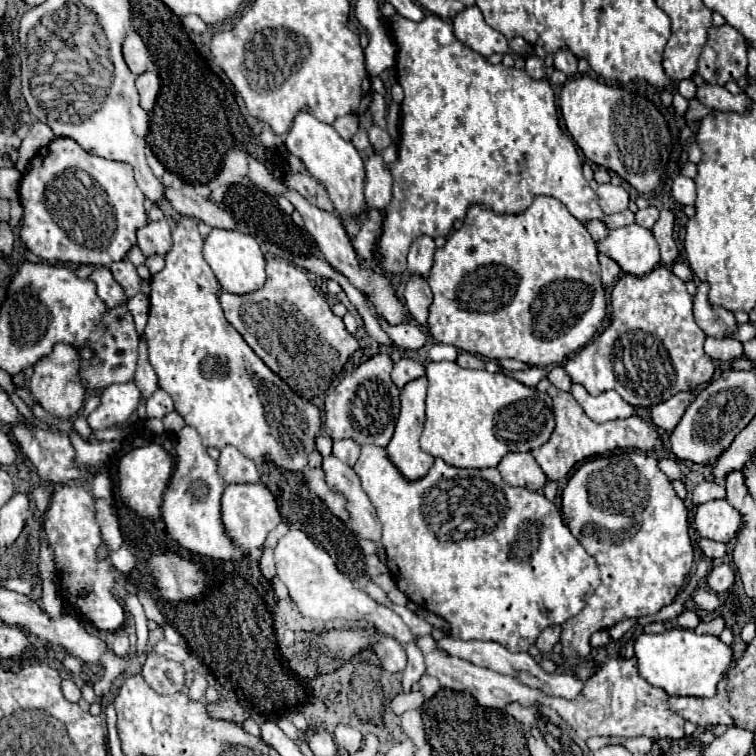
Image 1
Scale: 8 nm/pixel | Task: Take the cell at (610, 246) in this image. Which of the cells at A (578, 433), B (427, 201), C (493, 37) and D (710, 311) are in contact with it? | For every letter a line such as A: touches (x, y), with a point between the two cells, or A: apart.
A: apart
B: touches (622, 226)
C: apart
D: apart

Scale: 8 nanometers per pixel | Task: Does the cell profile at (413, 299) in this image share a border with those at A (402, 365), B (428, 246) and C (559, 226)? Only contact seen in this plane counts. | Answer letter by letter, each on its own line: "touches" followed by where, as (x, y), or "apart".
A: apart
B: touches (419, 275)
C: touches (431, 304)

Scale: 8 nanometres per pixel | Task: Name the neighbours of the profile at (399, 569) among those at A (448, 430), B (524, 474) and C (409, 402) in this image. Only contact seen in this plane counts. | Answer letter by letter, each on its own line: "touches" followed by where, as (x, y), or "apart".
A: touches (462, 467)
B: touches (514, 486)
C: touches (400, 470)

